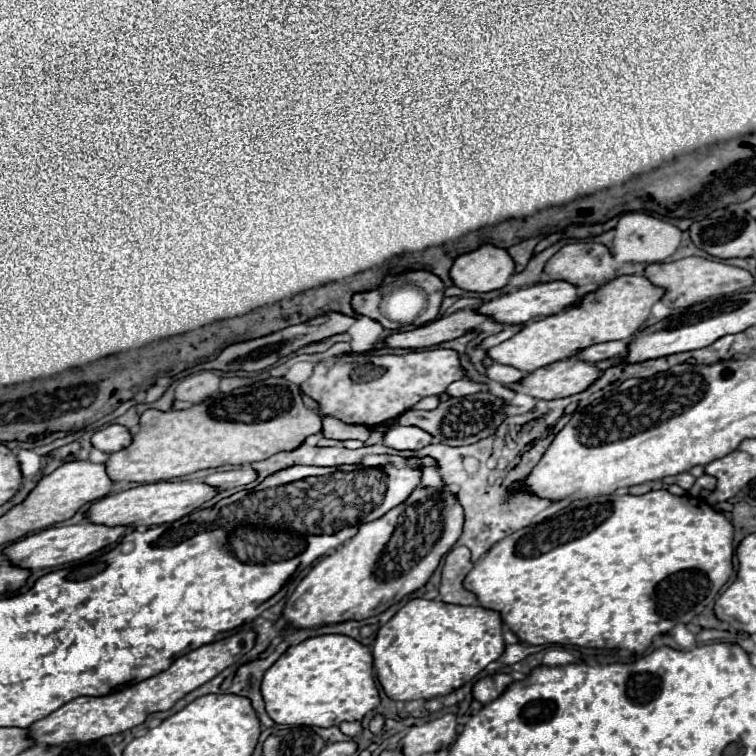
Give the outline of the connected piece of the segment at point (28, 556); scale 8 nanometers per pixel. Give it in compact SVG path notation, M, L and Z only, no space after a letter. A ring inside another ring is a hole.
M79 523L79 525L61 525L61 527L51 527L45 531L39 531L31 537L25 537L17 543L11 543L3 553L9 555L11 563L25 567L25 569L39 569L39 567L57 567L65 565L71 561L81 561L91 553L101 551L103 547L117 543L123 535L127 533L127 527L107 527L107 525L97 525L97 523Z

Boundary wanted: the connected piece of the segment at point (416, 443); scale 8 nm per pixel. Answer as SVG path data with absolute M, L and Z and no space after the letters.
M397 425L385 433L383 443L391 449L397 449L397 451L419 451L419 449L431 445L433 437L429 437L429 433L425 433L423 429Z

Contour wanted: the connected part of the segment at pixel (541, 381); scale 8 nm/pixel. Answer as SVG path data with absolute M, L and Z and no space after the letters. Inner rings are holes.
M569 359L541 367L525 377L521 385L509 385L513 391L521 391L535 399L561 399L581 391L587 391L603 371L589 361Z

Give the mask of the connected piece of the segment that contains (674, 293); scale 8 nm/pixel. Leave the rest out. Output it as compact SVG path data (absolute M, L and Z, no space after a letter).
M685 257L685 259L679 259L679 261L671 261L671 263L647 265L645 277L653 285L663 287L667 291L665 297L663 297L663 303L671 309L687 309L687 307L703 303L707 299L721 297L721 295L731 295L739 289L755 285L755 279L749 271L733 267L733 265L725 265L725 263L719 263L719 261L709 261L709 259L703 259L703 257Z

